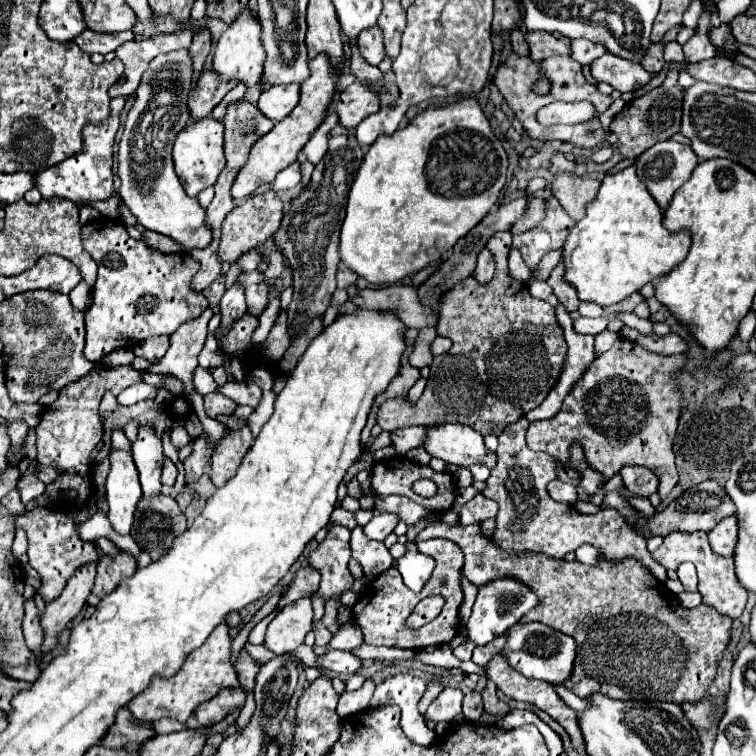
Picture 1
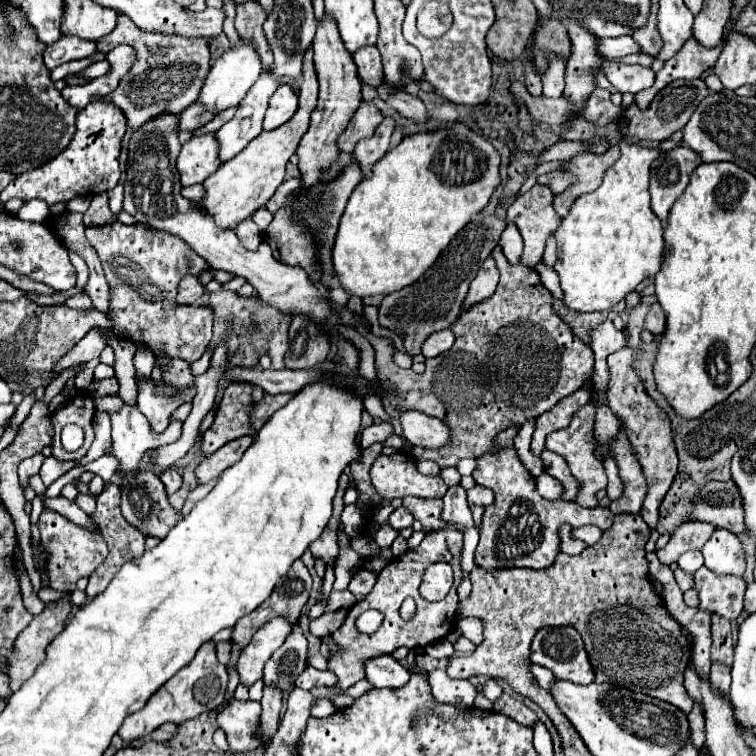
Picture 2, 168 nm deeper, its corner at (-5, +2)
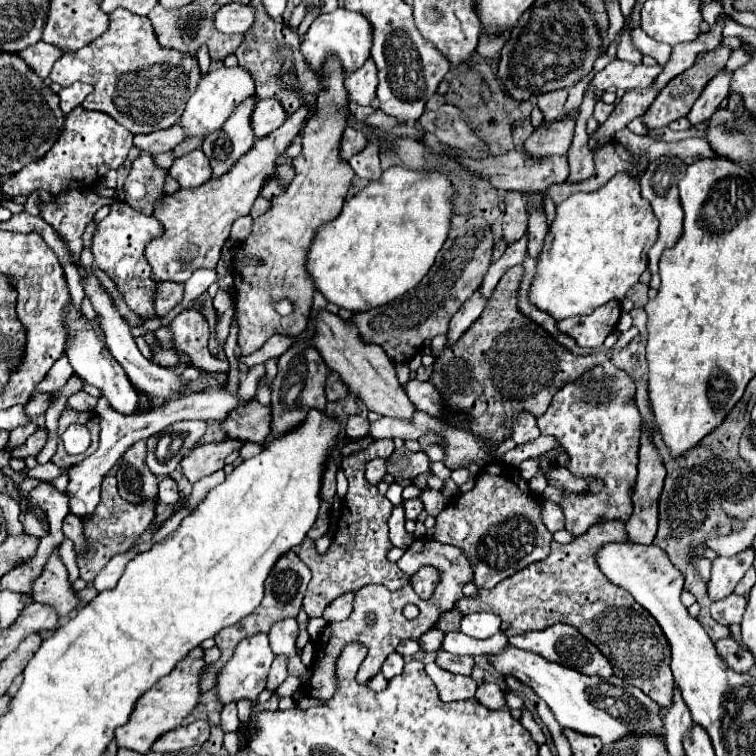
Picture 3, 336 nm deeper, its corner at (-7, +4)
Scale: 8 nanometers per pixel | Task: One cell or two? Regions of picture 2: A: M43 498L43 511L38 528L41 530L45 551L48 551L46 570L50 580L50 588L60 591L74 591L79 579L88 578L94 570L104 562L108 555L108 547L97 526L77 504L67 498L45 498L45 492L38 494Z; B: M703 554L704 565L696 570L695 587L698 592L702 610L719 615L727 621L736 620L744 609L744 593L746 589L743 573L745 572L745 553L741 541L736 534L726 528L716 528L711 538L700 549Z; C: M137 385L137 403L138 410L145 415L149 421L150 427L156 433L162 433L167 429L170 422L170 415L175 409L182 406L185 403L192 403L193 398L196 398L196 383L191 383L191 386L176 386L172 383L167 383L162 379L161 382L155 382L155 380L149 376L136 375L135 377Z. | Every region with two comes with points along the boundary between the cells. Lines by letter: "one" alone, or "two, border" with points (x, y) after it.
A: two, border (45, 509), (59, 512), (78, 525), (98, 533)
B: two, border (703, 565), (721, 576), (731, 574), (741, 577)
C: one

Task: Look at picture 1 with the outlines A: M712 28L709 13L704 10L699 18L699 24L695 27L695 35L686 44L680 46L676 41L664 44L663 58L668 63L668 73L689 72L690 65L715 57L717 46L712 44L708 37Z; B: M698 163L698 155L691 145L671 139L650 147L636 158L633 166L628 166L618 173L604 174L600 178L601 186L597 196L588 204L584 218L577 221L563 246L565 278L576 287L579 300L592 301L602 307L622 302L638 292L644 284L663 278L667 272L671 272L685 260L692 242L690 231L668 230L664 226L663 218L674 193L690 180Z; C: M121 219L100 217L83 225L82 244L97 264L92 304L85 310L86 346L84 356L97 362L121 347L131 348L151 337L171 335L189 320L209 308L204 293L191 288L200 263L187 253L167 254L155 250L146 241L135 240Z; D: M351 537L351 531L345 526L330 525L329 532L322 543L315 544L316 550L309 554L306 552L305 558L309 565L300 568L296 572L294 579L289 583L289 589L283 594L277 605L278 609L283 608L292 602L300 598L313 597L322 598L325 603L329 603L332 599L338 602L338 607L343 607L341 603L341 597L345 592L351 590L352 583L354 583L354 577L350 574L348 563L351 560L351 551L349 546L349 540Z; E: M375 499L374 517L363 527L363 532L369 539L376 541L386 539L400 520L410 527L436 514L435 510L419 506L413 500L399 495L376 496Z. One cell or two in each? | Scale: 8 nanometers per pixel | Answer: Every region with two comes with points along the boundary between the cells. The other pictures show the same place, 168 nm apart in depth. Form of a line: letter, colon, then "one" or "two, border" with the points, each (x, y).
A: two, border (682, 46), (681, 50), (684, 61), (670, 61), (668, 63)
B: two, border (633, 165), (635, 173), (663, 211)
C: one
D: two, border (309, 565), (320, 573), (319, 584), (314, 592), (315, 594)
E: two, border (374, 512), (391, 512), (400, 519)

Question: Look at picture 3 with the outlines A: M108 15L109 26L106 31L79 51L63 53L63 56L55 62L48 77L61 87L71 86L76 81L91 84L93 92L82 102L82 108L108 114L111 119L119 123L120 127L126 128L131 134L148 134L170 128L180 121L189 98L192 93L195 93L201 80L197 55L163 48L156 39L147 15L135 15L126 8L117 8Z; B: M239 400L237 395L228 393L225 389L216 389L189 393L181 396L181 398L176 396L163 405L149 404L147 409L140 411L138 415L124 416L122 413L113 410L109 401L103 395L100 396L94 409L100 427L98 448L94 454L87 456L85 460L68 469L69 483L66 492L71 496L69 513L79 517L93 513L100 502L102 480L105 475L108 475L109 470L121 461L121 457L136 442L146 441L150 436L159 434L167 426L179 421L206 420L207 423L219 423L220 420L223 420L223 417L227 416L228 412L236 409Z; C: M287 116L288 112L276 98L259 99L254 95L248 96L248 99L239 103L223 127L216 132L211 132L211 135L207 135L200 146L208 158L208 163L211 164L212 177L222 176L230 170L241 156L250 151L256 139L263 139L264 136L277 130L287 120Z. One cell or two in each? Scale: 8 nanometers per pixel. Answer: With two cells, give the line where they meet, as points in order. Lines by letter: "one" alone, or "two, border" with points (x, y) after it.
A: one
B: one
C: two, border (259, 99), (250, 115), (251, 130), (256, 138)

